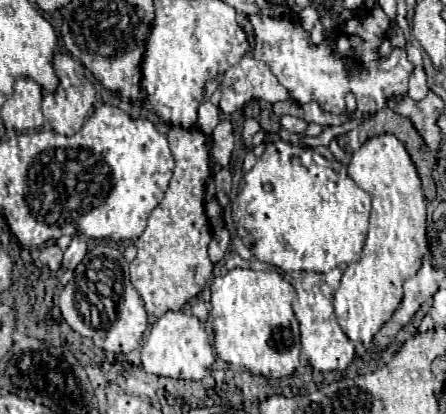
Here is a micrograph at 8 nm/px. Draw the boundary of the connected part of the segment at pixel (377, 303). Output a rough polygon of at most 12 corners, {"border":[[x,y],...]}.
{"border":[[374,136],[350,178],[370,194],[362,258],[334,296],[368,346],[429,251],[426,196],[404,144]]}

